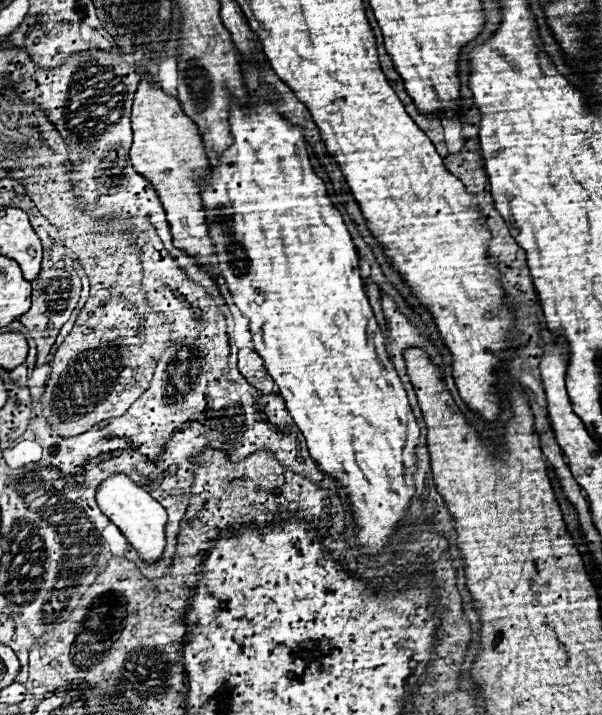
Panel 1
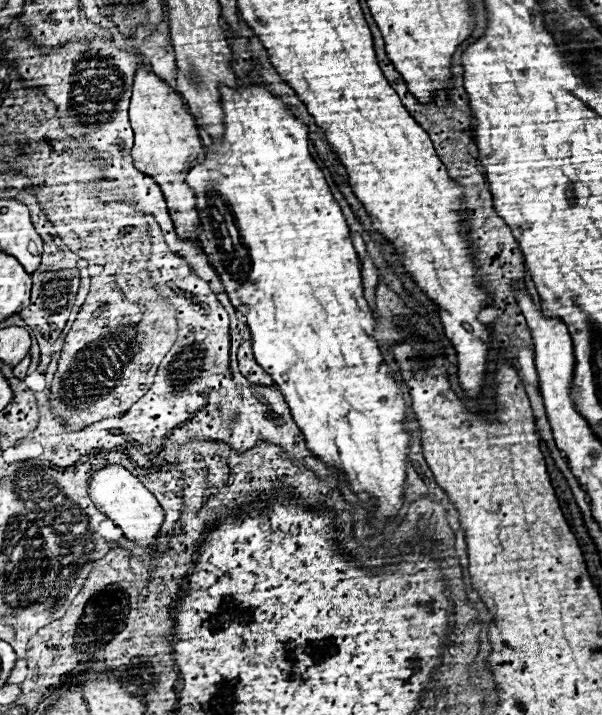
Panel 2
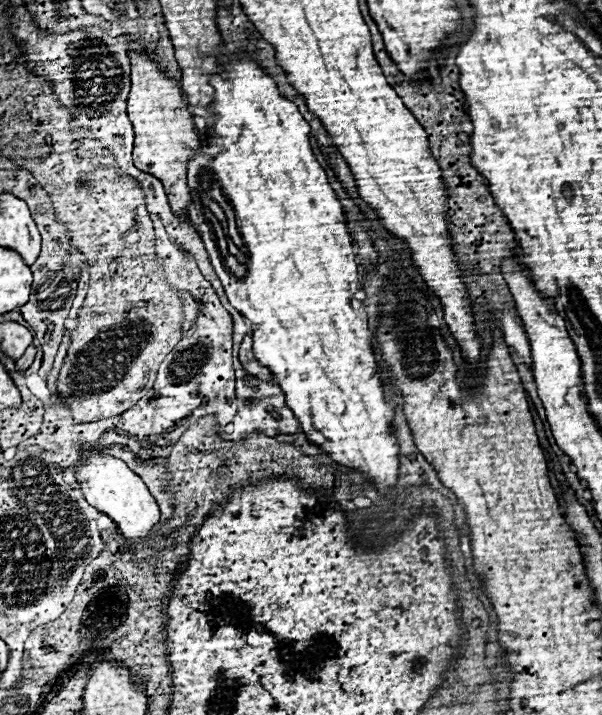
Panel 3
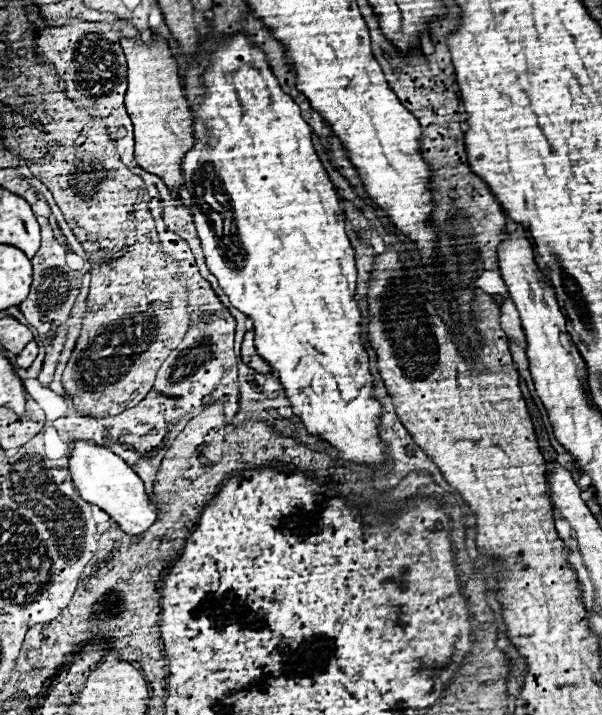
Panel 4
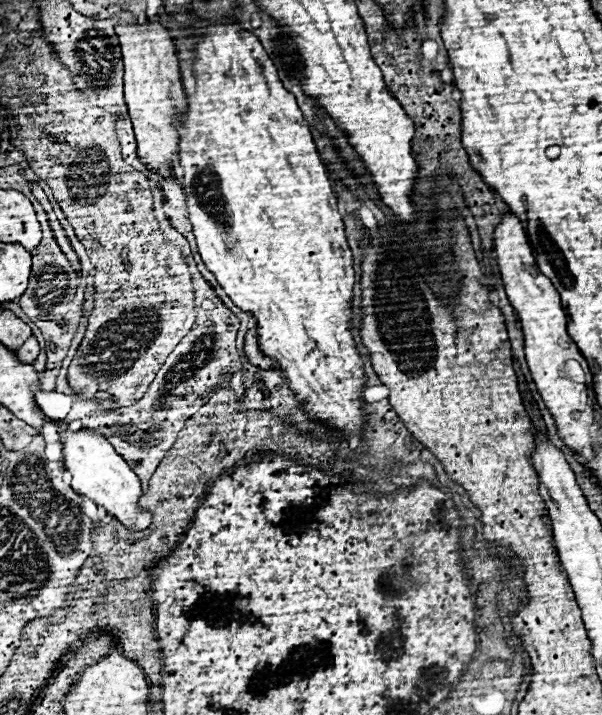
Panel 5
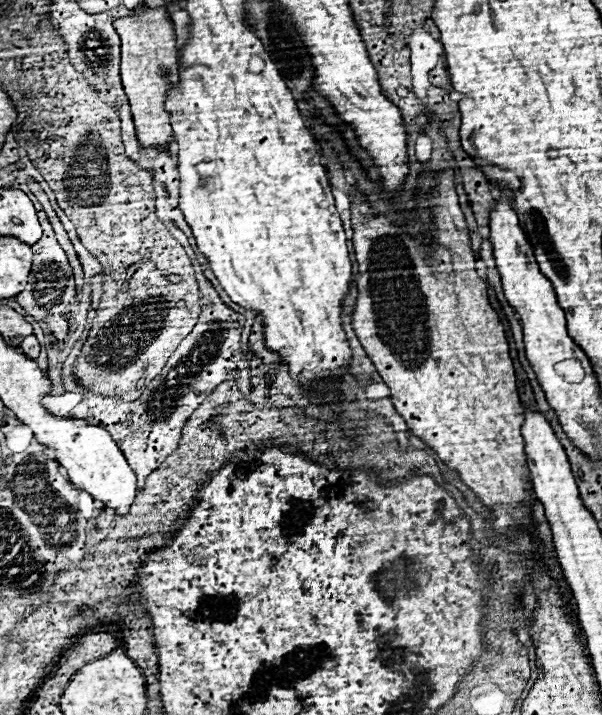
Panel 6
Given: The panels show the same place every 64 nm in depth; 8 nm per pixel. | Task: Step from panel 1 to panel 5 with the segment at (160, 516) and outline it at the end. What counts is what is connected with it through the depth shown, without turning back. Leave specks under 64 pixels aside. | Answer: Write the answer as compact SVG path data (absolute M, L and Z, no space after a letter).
M58 426L58 432L64 442L64 466L72 474L72 488L78 494L88 496L94 504L102 506L128 530L136 532L148 528L148 524L152 522L152 514L138 506L138 500L142 496L140 478L132 472L132 468L124 462L124 458L116 454L112 444L104 436L94 434L92 430L72 432L66 426Z

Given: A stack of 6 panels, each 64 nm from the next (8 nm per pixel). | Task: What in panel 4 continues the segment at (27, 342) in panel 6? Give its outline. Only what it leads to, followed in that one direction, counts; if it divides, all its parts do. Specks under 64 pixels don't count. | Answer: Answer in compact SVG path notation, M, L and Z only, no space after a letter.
M32 340L32 342L16 356L16 368L28 368L28 366L34 362L36 354L38 354L38 346L36 346L36 342Z

